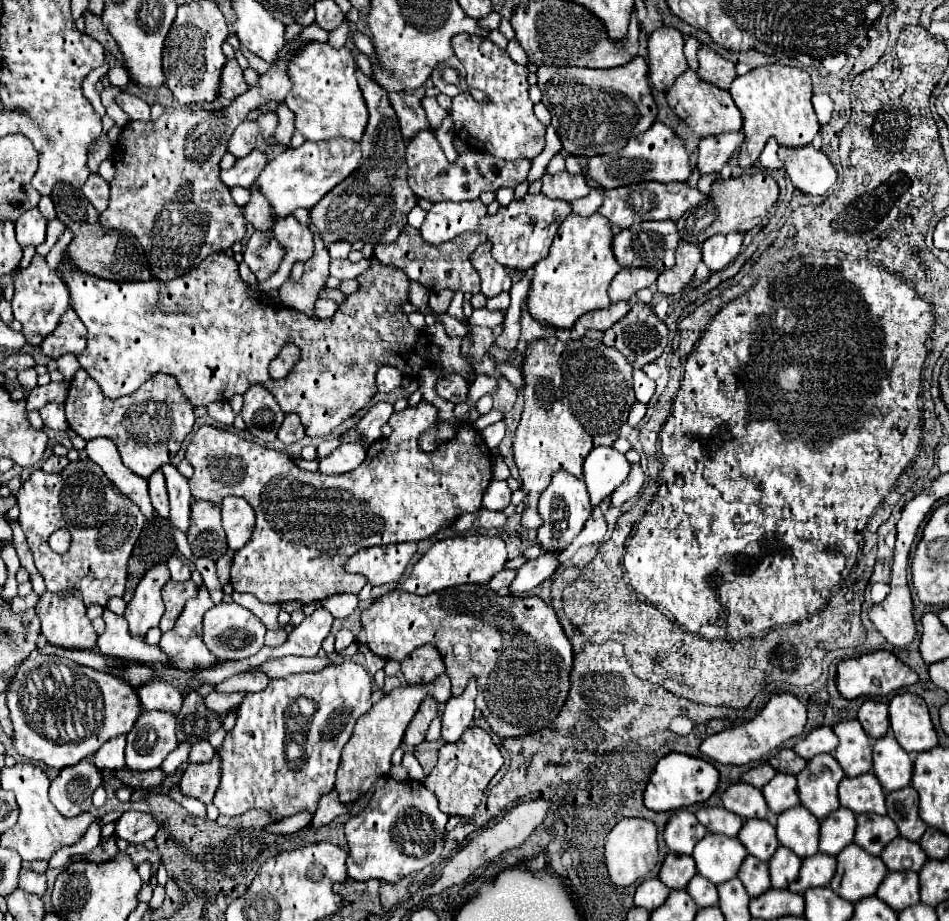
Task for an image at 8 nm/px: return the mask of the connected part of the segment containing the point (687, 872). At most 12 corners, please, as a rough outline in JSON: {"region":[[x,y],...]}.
{"region":[[667,853],[659,879],[685,889],[697,873],[689,855]]}

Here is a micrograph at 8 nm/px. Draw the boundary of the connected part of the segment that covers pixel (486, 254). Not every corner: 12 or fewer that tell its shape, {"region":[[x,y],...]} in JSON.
{"region":[[485,241],[469,257],[491,299],[521,279],[499,265]]}

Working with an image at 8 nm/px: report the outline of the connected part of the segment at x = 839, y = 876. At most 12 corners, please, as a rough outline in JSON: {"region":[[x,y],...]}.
{"region":[[849,843],[829,887],[857,903],[877,893],[887,867]]}

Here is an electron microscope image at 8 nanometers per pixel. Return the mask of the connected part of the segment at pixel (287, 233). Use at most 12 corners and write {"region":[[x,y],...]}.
{"region":[[293,215],[277,219],[275,237],[285,247],[277,273],[259,291],[279,289],[295,263],[313,255],[313,233]]}

